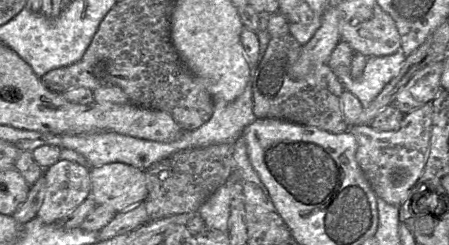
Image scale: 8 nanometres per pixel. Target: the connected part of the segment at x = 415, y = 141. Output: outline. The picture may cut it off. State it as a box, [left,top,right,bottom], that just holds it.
[350,104,432,206]

